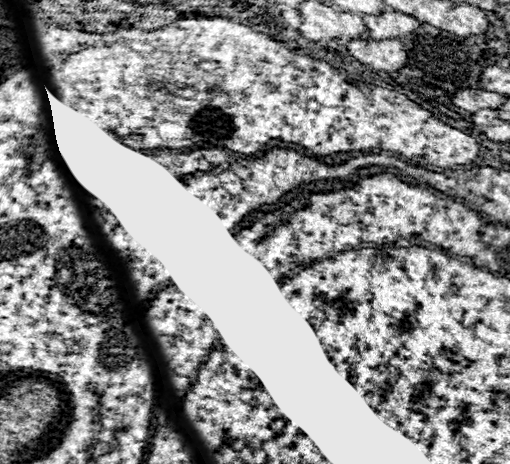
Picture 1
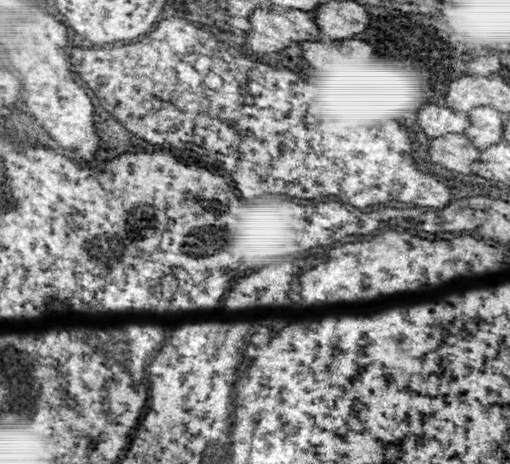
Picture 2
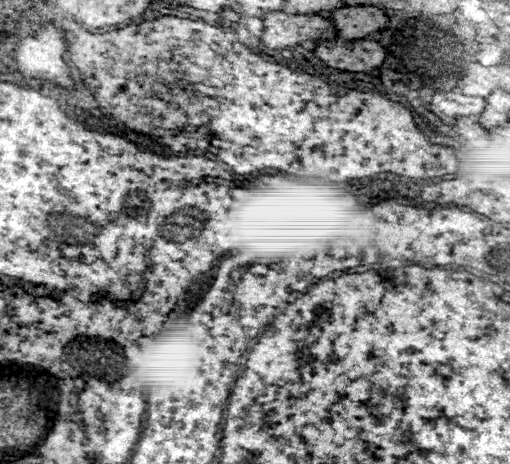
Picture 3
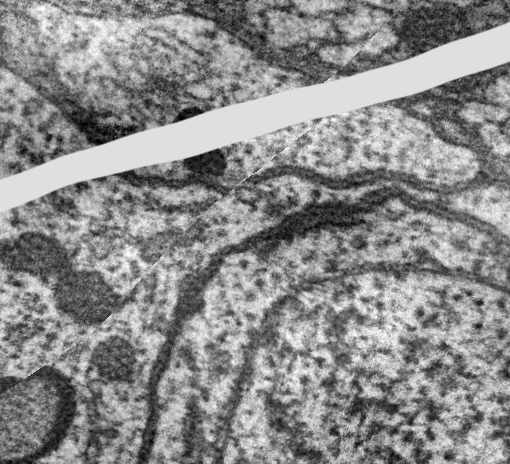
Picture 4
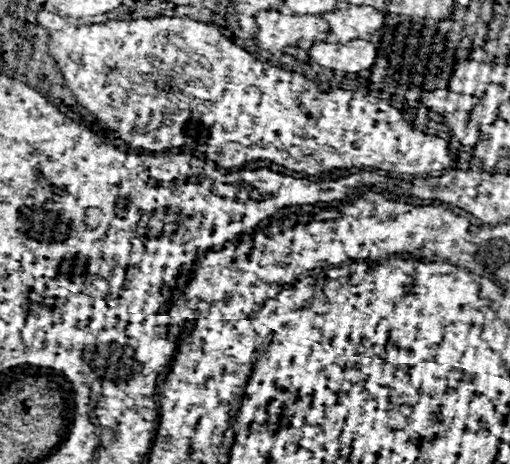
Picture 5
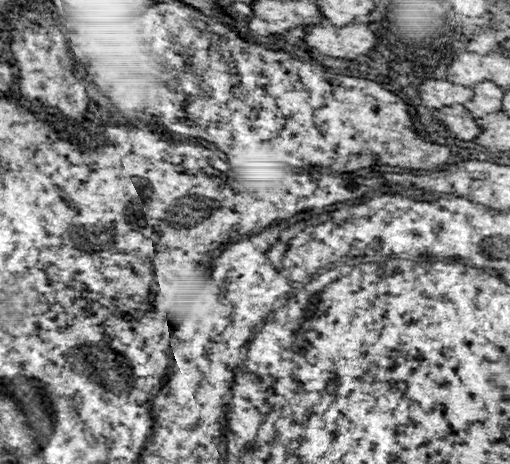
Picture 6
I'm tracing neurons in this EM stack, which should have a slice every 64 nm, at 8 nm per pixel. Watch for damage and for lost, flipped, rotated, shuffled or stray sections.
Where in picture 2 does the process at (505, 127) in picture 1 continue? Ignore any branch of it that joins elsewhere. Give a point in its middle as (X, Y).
(457, 153)

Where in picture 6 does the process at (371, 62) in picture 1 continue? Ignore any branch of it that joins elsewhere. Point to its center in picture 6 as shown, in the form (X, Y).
(341, 43)

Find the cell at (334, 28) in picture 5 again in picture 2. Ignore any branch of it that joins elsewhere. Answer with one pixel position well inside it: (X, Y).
(340, 20)

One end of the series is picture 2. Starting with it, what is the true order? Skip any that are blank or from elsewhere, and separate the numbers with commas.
2, 6, 3, 5, 4, 1

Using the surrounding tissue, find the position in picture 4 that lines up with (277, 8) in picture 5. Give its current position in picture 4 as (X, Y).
(278, 4)

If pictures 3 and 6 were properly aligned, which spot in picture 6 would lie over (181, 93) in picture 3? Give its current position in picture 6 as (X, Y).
(177, 83)

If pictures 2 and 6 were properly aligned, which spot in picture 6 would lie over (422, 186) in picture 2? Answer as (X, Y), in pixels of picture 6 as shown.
(414, 152)

